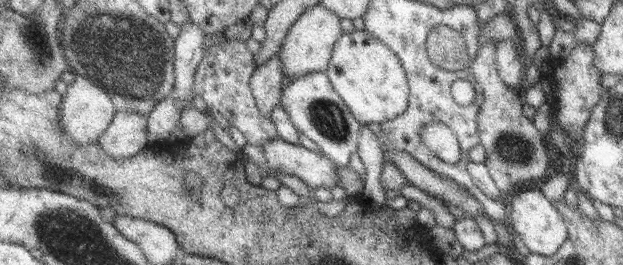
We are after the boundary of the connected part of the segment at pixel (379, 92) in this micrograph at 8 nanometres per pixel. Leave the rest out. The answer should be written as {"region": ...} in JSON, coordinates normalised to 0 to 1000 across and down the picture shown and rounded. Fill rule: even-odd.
{"region":[[[571,113],[549,132],[536,174],[535,223],[522,268],[547,355],[562,419],[583,472],[631,453],[652,419],[655,328],[644,219],[624,170],[594,132],[587,113]]]}

